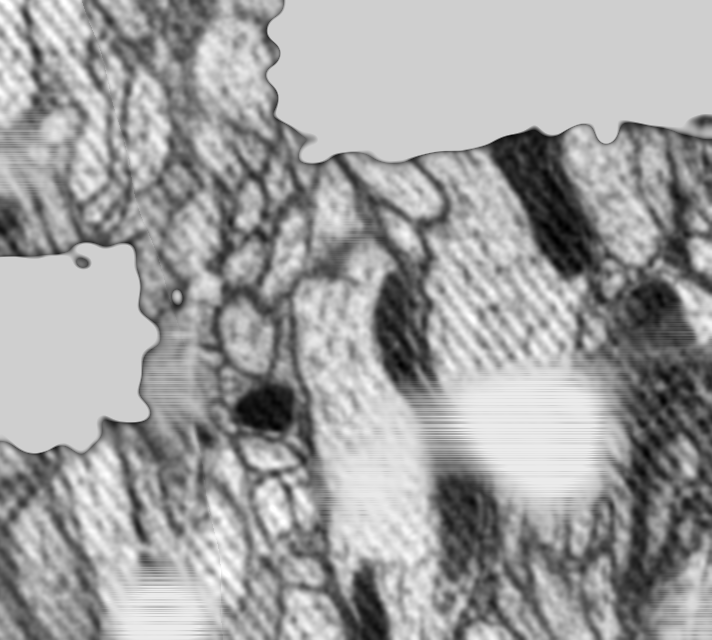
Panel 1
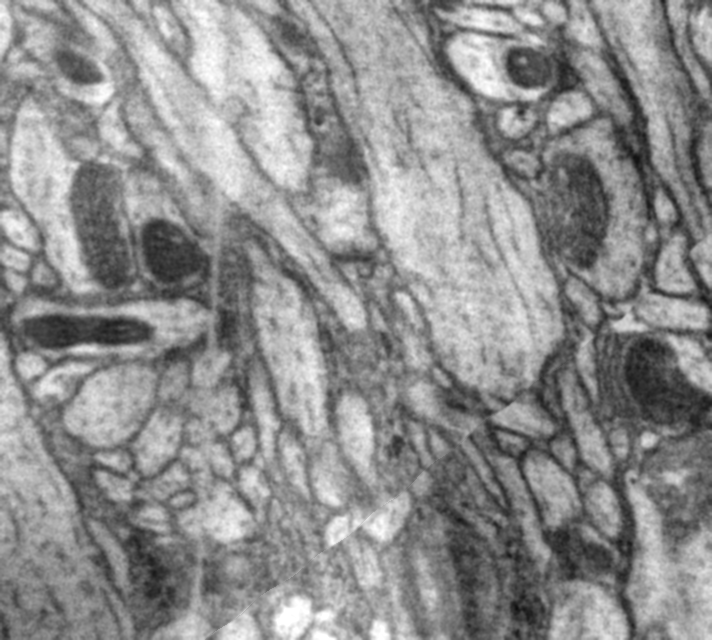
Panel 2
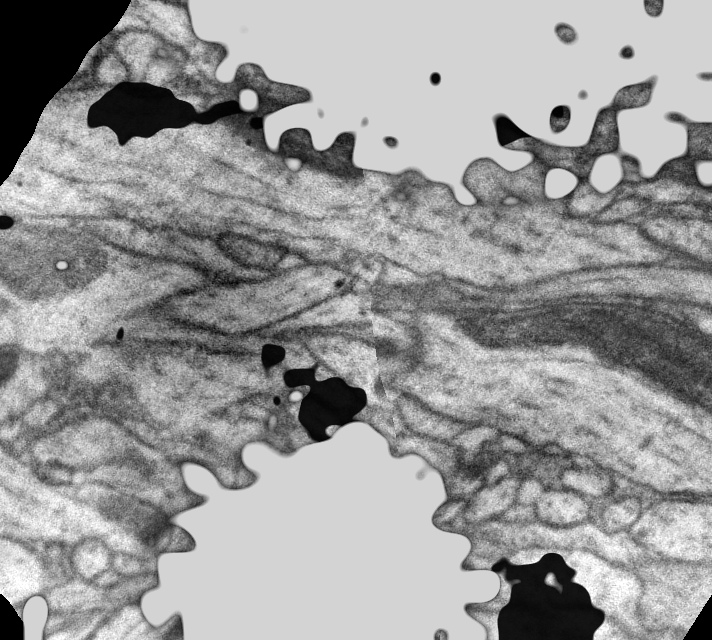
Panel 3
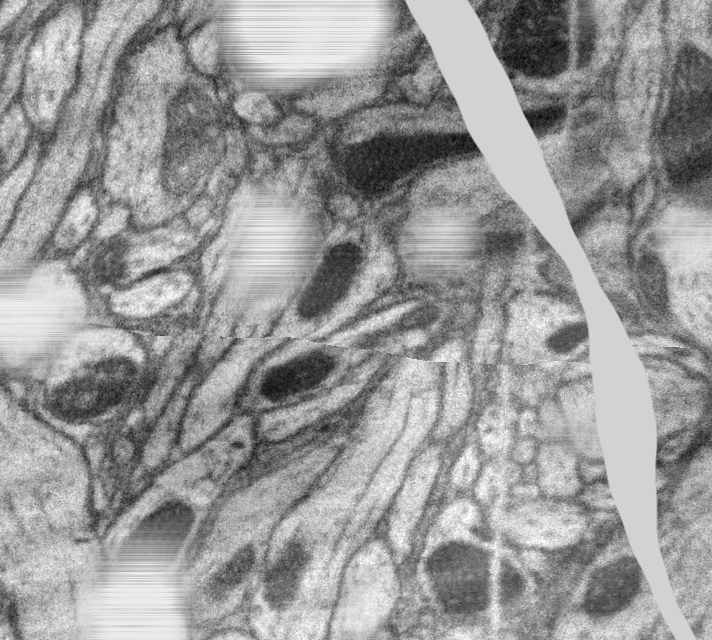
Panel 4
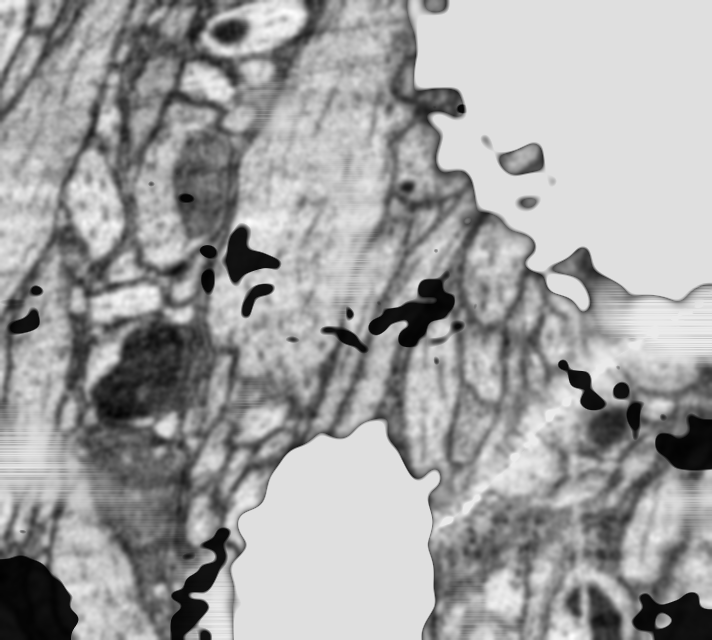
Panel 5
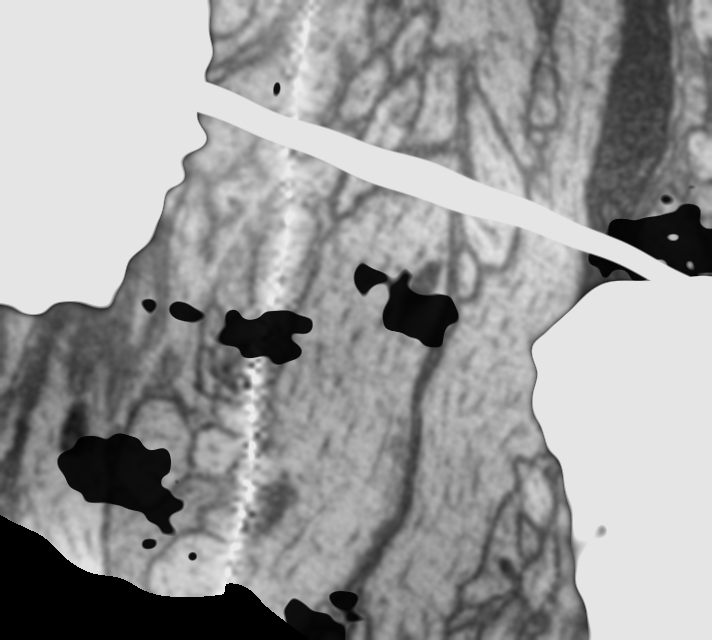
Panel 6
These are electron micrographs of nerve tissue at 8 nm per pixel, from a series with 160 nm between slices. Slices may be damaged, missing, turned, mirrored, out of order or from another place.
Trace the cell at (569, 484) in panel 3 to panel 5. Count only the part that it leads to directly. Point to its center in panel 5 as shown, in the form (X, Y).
(448, 629)

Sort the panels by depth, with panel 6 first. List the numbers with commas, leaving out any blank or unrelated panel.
6, 1, 3, 5, 2, 4

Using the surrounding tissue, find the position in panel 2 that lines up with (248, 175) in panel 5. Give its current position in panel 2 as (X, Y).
(531, 217)

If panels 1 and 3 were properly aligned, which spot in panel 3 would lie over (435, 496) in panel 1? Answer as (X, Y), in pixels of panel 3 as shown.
(623, 353)

